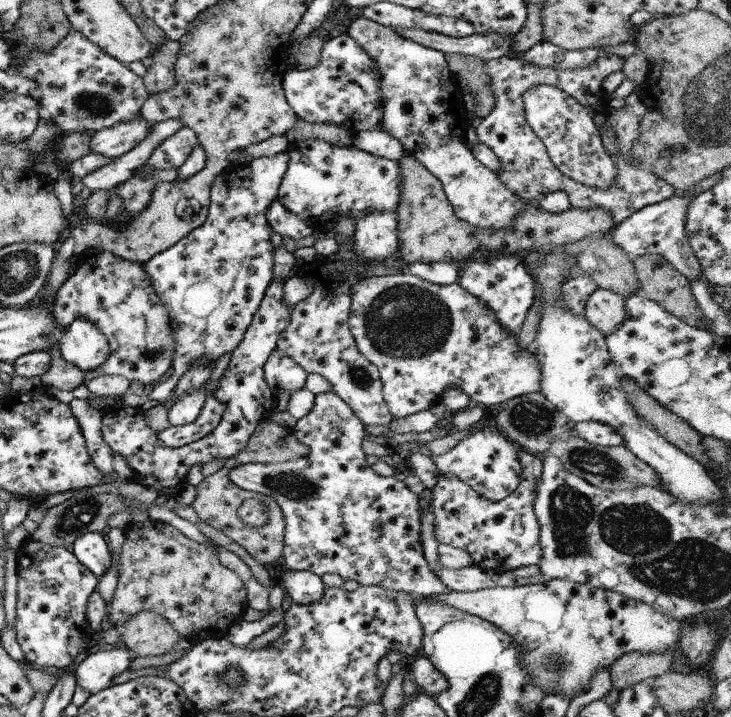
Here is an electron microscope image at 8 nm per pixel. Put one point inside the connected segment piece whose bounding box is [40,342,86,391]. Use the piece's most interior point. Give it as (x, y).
(62, 375)

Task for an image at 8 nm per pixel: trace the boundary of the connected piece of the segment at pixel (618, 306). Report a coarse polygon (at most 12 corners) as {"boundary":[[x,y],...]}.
{"boundary":[[596,288],[585,316],[605,337],[621,327],[625,298]]}

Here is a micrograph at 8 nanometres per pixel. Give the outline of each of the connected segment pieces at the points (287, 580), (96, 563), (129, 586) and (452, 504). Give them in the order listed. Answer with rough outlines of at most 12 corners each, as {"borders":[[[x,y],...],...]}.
{"borders":[[[282,571],[276,582],[296,604],[319,601],[325,589],[310,571]],[[104,532],[84,533],[71,551],[98,580],[113,559]],[[152,519],[123,531],[105,627],[162,615],[197,644],[249,606],[208,539]],[[543,460],[489,501],[455,474],[431,489],[435,537],[485,571],[538,565]]]}

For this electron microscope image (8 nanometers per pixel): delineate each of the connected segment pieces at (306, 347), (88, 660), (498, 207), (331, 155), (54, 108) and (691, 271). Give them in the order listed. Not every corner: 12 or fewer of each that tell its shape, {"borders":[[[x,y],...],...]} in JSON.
{"borders":[[[353,238],[294,274],[314,291],[291,310],[277,349],[318,373],[363,425],[389,425],[377,366],[348,319]],[[128,648],[90,653],[75,670],[89,695],[111,687],[135,656]],[[359,17],[381,131],[442,183],[456,216],[499,228],[528,204],[476,160],[445,54]],[[292,145],[277,199],[318,227],[395,211],[399,161]],[[74,28],[15,72],[61,134],[128,123],[142,77]],[[672,195],[608,232],[633,258],[703,274],[685,231],[692,198]]]}

